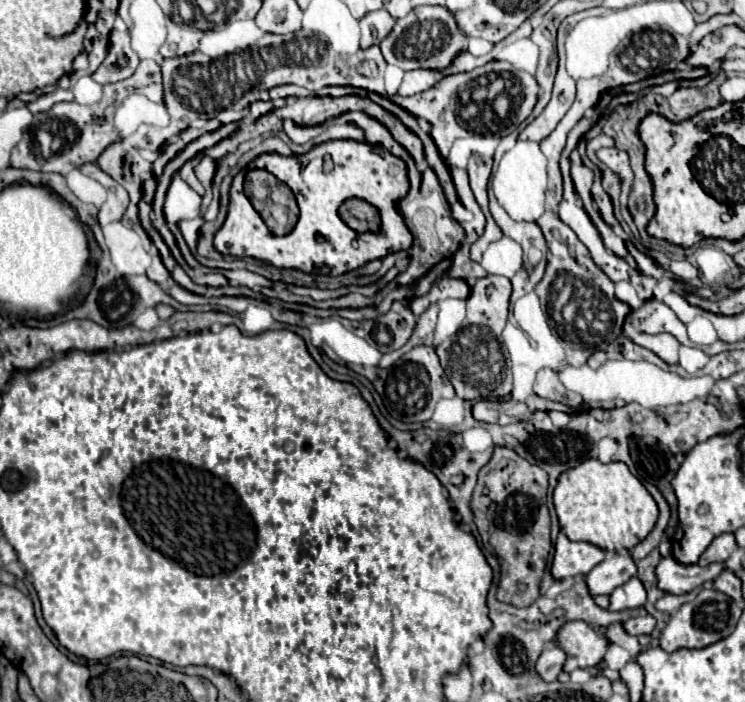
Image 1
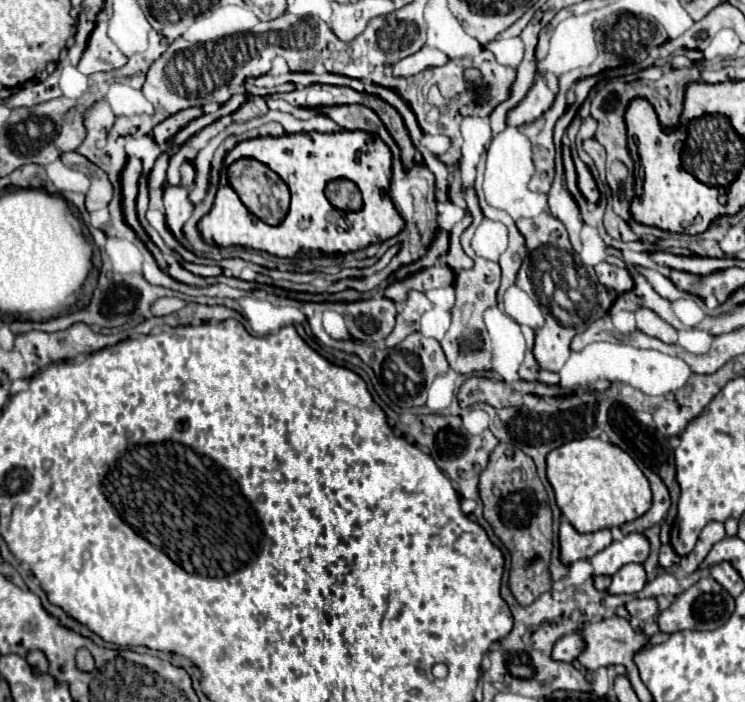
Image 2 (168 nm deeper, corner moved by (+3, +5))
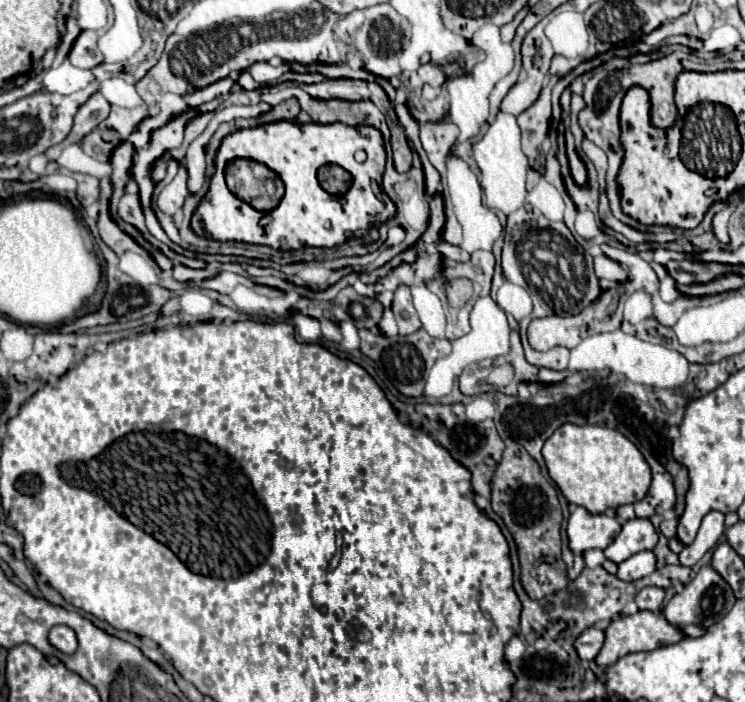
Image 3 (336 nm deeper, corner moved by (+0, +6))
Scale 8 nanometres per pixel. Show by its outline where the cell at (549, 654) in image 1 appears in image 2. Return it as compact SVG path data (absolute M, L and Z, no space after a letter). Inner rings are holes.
M571 633L571 635L565 635L563 639L559 639L553 647L553 659L557 661L575 661L581 651L585 649L585 639L581 633Z

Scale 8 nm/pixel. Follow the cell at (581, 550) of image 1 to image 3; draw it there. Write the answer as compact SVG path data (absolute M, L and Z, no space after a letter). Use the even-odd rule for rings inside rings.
M576 508L568 518L568 546L574 554L582 554L592 548L604 550L620 532L620 522L606 514L588 514L584 508Z

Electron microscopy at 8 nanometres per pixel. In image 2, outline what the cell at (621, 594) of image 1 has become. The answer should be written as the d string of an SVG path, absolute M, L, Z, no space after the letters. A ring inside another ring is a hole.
M627 563L613 575L613 583L607 591L613 595L639 593L643 589L645 581L647 581L647 575L645 575L643 565L641 563Z

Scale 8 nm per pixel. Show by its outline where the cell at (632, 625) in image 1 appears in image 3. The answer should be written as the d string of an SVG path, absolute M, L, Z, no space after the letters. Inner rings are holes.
M648 586L648 588L644 588L644 590L640 590L636 594L636 604L638 604L640 610L660 612L662 600L664 600L664 590L662 588L654 588L654 586Z

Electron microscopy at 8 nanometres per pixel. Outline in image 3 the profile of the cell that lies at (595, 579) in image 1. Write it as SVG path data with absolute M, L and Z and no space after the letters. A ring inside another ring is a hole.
M636 518L628 520L616 540L604 550L604 556L616 564L628 560L632 554L644 552L644 550L654 550L658 542L658 534L652 526L650 520L646 518Z

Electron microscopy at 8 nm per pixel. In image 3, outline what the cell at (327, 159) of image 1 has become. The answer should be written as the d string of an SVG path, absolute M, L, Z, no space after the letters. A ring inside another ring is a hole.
M274 122L274 124L262 124L258 128L248 128L248 130L238 130L230 136L226 136L218 148L216 154L216 174L210 180L210 190L198 204L194 216L192 216L192 226L196 228L198 234L214 238L214 240L236 240L236 242L248 242L248 244L264 244L274 250L298 250L304 246L312 248L334 248L342 246L346 240L366 236L370 228L378 228L380 224L392 220L396 216L396 206L394 202L386 196L386 192L380 188L380 180L384 174L384 164L386 164L386 150L384 150L384 140L380 130L372 126L346 126L346 124L296 124L296 122ZM358 150L366 152L364 162L356 162L354 154ZM234 158L250 158L256 162L262 162L276 170L278 176L284 178L286 184L286 194L280 200L280 206L274 208L272 212L258 212L254 208L246 208L246 202L237 198L227 187L225 181L225 167L228 160ZM326 164L338 164L346 168L352 174L352 188L346 192L344 202L340 202L340 196L330 196L326 190L322 190L318 182L318 168Z

